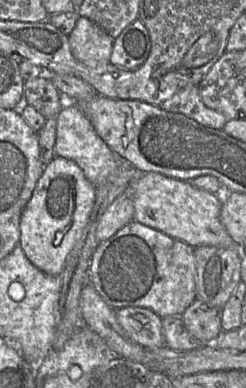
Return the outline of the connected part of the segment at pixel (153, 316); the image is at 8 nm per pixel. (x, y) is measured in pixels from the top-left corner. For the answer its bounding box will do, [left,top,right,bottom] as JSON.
[115,307,165,349]

